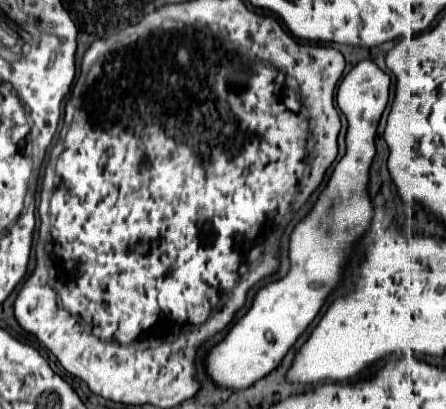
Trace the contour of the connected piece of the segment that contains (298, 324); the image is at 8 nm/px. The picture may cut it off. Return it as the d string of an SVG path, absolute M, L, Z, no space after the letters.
M371 60L359 62L343 78L343 82L341 82L341 86L337 90L337 104L339 104L341 112L347 116L347 122L349 122L347 138L345 138L347 152L337 162L337 166L335 166L335 170L333 170L333 174L329 178L329 184L321 192L321 196L319 196L317 204L313 206L313 210L307 214L307 218L303 222L297 224L297 228L291 234L291 240L289 240L289 260L291 260L289 274L285 278L273 280L267 286L263 286L255 294L255 300L253 300L251 308L247 310L247 314L229 330L225 340L219 342L209 352L209 356L207 356L207 372L215 380L217 386L231 388L231 390L249 388L259 378L263 378L271 370L275 370L281 364L281 360L285 358L285 354L289 352L289 348L297 342L297 338L315 320L315 316L319 314L319 310L325 304L327 296L341 284L343 268L353 256L355 242L371 228L371 220L373 220L373 202L369 198L367 184L369 184L369 168L371 168L371 162L373 162L373 156L375 156L375 132L377 132L381 114L383 114L383 110L387 106L387 100L389 100L389 84L391 84L389 74L379 70L377 64L371 62Z

